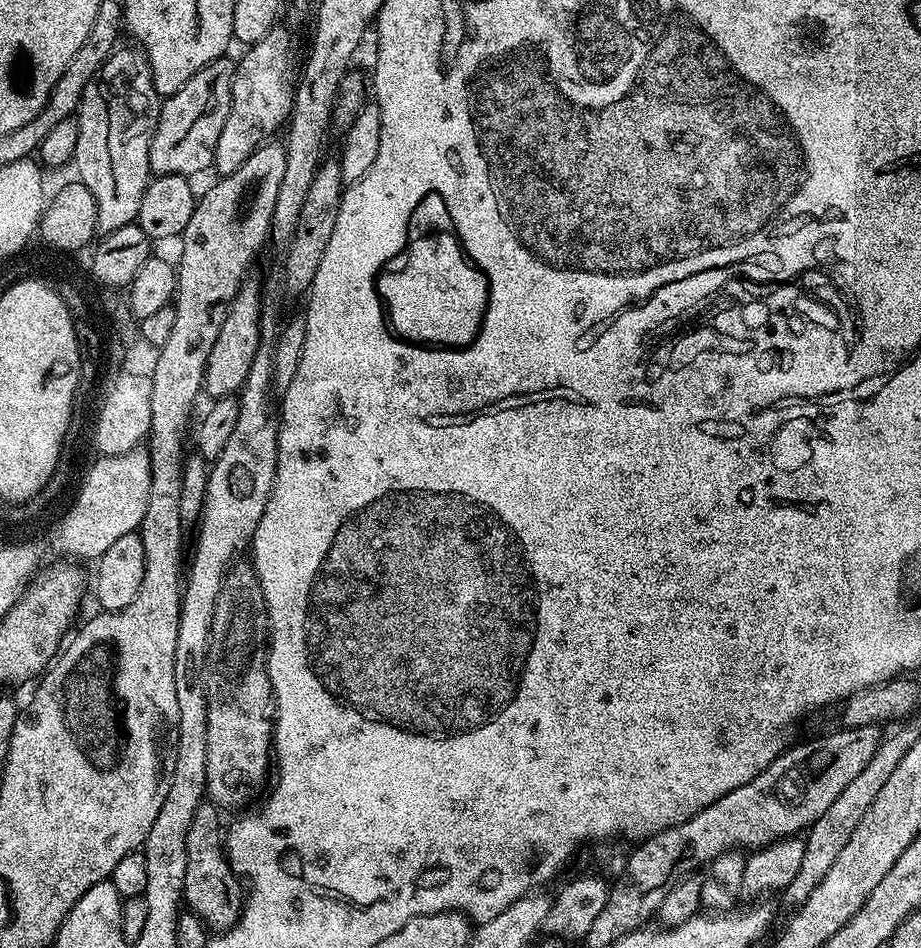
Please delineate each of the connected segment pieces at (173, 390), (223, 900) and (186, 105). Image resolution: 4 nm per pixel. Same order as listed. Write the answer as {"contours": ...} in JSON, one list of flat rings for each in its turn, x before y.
{"contours":[[[265,142,260,145,258,150,254,150,254,154,250,154,250,158,246,158,246,162,242,162,242,166,238,166,238,170,234,170,234,174,229,176,220,176,217,185,214,186,205,196,199,197,196,201,196,209,194,214,190,214,190,222,186,226,186,230,182,234,180,244,180,264,175,265,176,269,176,295,174,297,174,307,176,310,175,323,171,328,170,338,166,339,164,345,159,347,158,362,154,368,152,378,152,389,150,390,150,430,148,431,148,439,146,441,146,451,150,458,150,482,156,480,156,448,160,448,160,440,164,440,164,492,176,492,177,496,181,496,180,483,183,480,181,472,185,463,184,446,182,438,186,434,188,419,192,416,192,407,196,404,196,399,202,396,204,387,204,371,206,370,206,358,210,358,210,350,214,350,214,338,218,338,218,330,222,330,222,322,226,322,226,314,230,310,230,306,234,302,234,298,238,294,238,290,243,286,244,281,249,279,252,263,256,260,256,255,263,250,264,244,269,243,270,233,272,231,272,219,274,218,274,202,278,199,278,190,282,187,282,174,286,171,286,154,284,153,284,145,280,142]],[[211,802,201,803,198,811,194,814,194,822,190,822,190,830,186,834,186,878,184,879,184,899,183,903,198,918,202,918,204,923,212,930,227,930,234,927,236,920,242,911,242,892,240,896,241,881,228,864,225,852,226,832,220,828,221,809]],[[221,58,210,62,182,90,175,92,161,103,160,117,150,142,150,166,156,176,186,176,213,165,218,134,230,114,230,94,236,60]]]}

